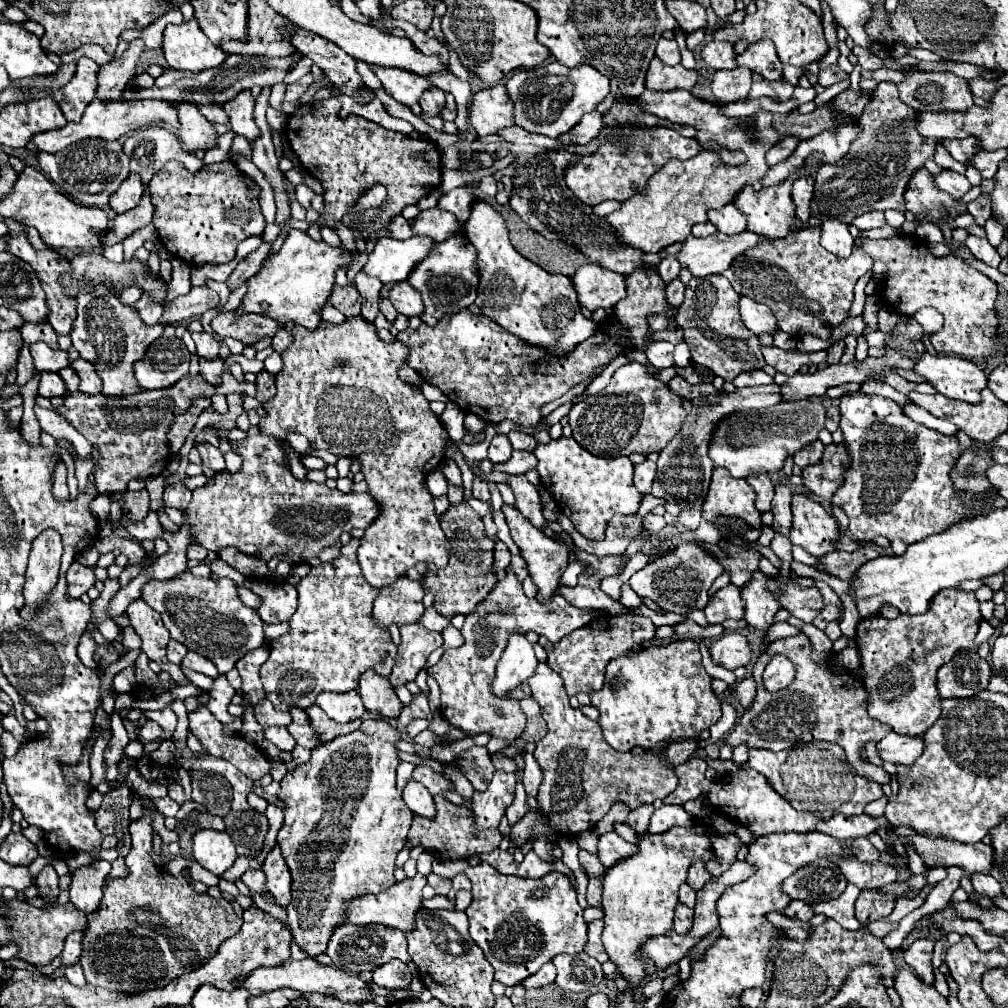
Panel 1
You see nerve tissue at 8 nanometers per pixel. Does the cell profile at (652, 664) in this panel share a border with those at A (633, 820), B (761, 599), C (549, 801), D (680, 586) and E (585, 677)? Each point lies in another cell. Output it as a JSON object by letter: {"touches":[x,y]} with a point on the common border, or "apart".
{"A":"apart","B":"apart","C":{"touches":[608,742]},"D":"apart","E":{"touches":[609,662]}}

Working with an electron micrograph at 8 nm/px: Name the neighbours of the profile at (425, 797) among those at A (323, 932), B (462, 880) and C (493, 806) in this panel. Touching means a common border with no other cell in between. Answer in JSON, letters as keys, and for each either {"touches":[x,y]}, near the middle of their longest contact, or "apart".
{"A":{"touches":[406,804]},"B":"apart","C":"apart"}

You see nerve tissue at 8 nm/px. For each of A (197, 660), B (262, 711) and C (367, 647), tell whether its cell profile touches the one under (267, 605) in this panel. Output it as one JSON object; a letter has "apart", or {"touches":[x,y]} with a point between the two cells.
{"A":"apart","B":"apart","C":{"touches":[297,603]}}

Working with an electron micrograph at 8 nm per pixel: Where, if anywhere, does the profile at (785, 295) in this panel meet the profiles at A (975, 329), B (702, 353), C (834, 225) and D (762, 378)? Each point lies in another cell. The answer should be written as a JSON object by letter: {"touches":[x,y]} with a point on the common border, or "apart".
{"A":{"touches":[866,251]},"B":{"touches":[731,285]},"C":{"touches":[830,251]},"D":"apart"}

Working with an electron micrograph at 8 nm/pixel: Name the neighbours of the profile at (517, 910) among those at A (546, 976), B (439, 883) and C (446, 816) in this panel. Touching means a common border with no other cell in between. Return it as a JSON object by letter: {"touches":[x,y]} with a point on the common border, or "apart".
{"A":{"touches":[536,971]},"B":{"touches":[440,875]},"C":{"touches":[450,860]}}

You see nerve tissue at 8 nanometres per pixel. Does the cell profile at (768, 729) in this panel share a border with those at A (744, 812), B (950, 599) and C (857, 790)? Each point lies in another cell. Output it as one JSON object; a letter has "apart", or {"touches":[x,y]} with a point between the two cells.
{"A":"apart","B":{"touches":[866,708]},"C":{"touches":[828,742]}}

